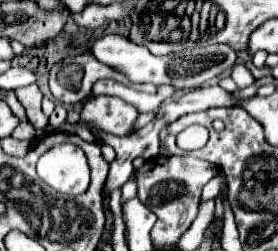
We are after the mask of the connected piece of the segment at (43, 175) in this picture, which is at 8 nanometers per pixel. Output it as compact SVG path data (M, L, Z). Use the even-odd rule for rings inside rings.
M73 144L53 146L39 158L37 174L43 182L63 194L81 194L90 183L85 152Z

